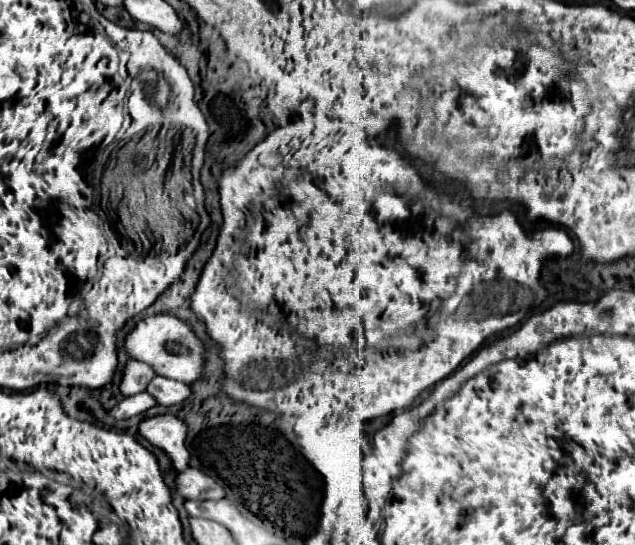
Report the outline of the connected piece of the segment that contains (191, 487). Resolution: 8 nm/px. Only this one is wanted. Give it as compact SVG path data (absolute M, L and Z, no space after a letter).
M192 466L178 474L176 488L184 500L218 500L224 496L224 488L212 476Z

